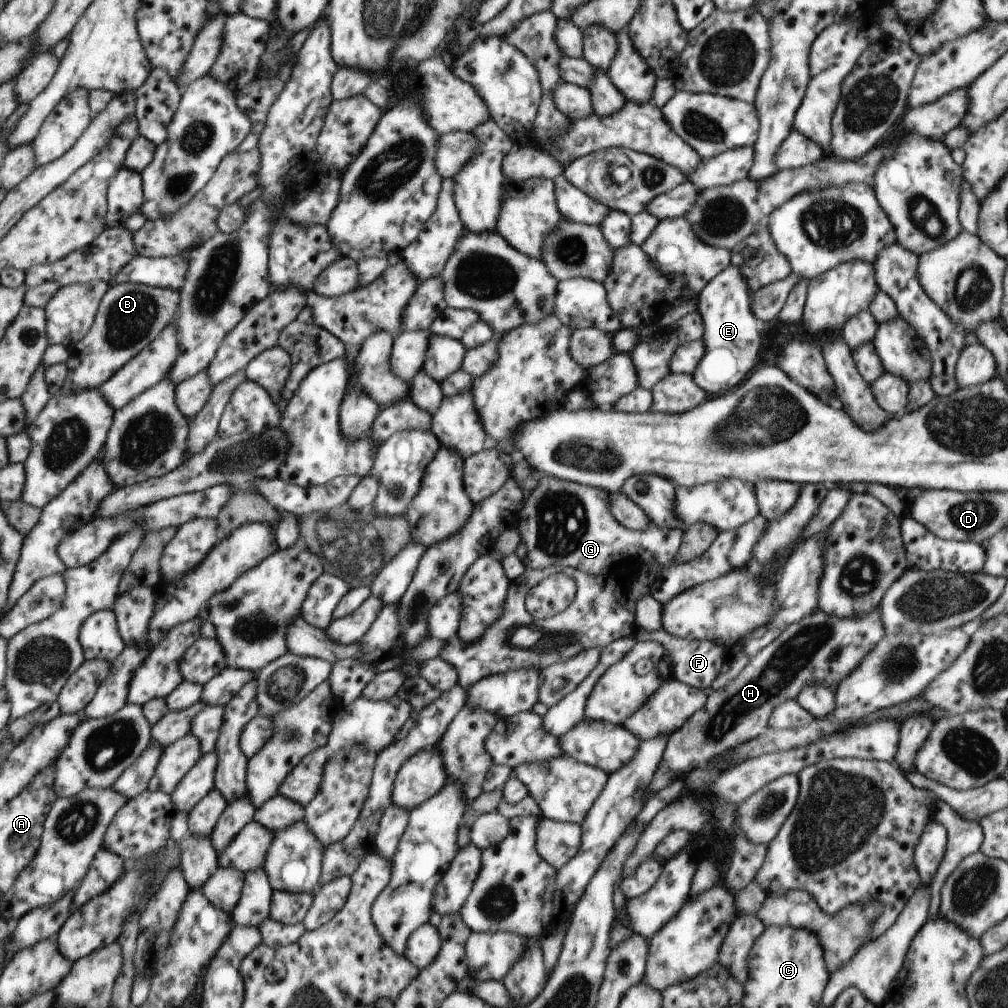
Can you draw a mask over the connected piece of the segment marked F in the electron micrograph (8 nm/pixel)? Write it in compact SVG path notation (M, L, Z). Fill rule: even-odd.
M634 626L632 631L638 641L656 641L659 642L671 656L674 663L674 676L676 680L681 683L687 684L692 688L704 689L711 686L714 679L719 675L721 666L724 664L726 650L723 646L716 643L699 640L686 640L683 638L671 637L666 631L660 630L655 633L646 632L644 629L640 629L638 626Z

